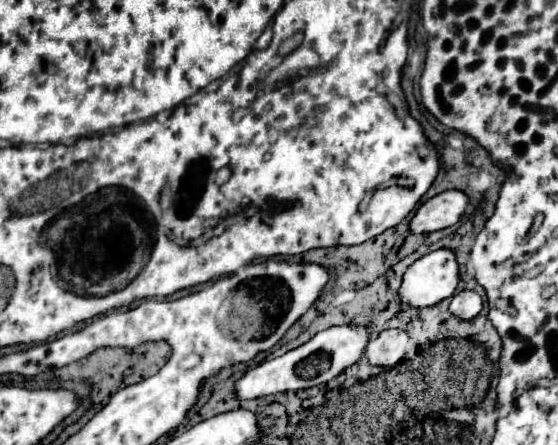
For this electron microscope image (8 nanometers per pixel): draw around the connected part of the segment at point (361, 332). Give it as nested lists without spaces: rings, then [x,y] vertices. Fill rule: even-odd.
[[[363,324],[331,326],[315,334],[303,346],[279,358],[267,360],[259,364],[257,368],[251,368],[249,372],[245,372],[245,376],[239,378],[235,384],[237,398],[249,400],[249,398],[259,398],[259,396],[269,396],[269,394],[279,394],[279,392],[289,392],[289,390],[305,390],[305,388],[313,388],[319,384],[327,384],[335,376],[343,374],[347,368],[355,366],[365,356],[369,342],[371,342],[371,334],[367,326]]]

